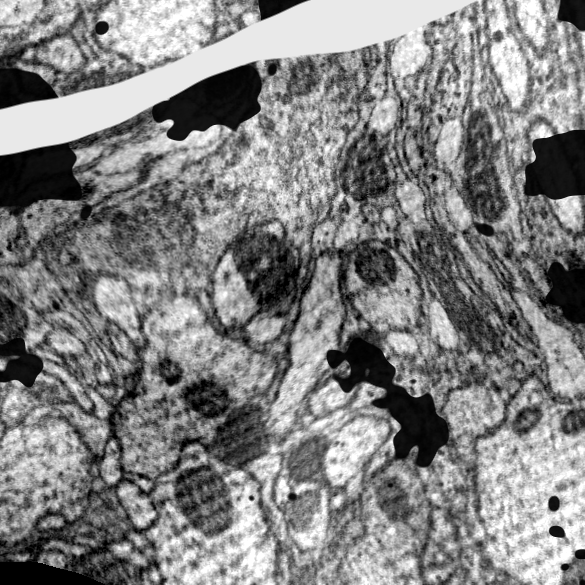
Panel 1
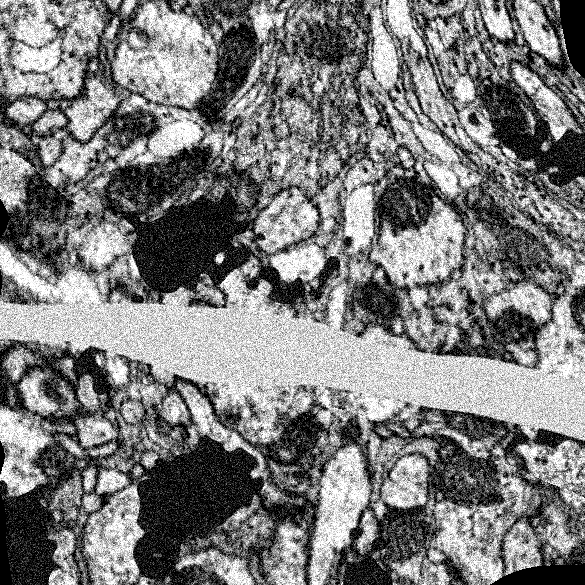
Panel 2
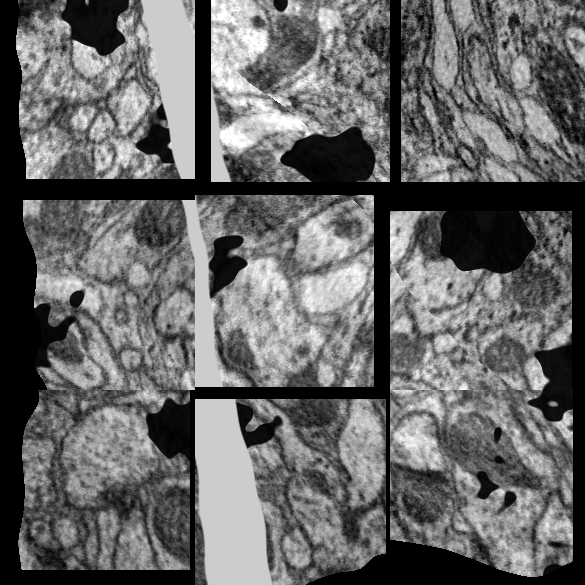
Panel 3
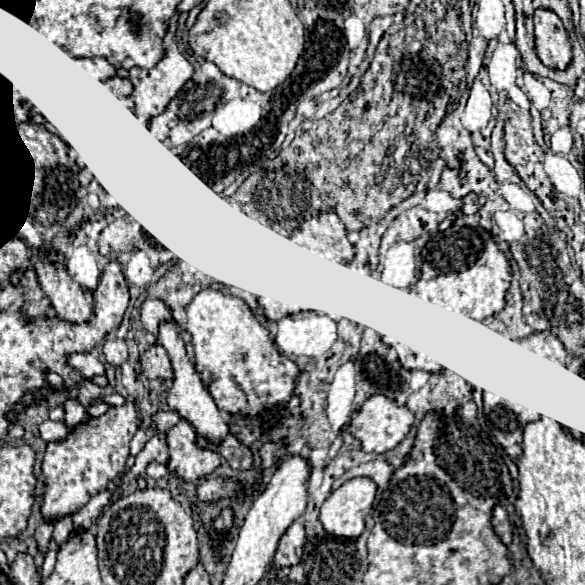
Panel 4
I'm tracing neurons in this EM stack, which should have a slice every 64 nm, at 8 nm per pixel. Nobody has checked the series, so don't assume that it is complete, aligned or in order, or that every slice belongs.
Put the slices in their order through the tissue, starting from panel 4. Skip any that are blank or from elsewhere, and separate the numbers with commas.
4, 2, 3, 1

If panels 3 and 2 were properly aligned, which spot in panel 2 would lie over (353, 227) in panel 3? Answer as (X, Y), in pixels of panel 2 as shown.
(298, 216)

